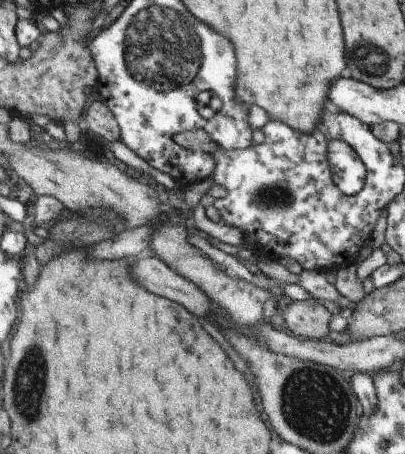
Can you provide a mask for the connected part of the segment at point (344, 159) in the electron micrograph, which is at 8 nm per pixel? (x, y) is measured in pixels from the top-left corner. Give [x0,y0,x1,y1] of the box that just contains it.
[327,138,361,195]

